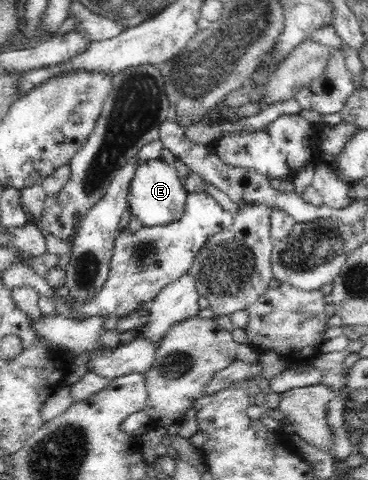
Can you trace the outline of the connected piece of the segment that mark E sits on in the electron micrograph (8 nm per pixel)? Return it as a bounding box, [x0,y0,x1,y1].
[127,159,188,227]

